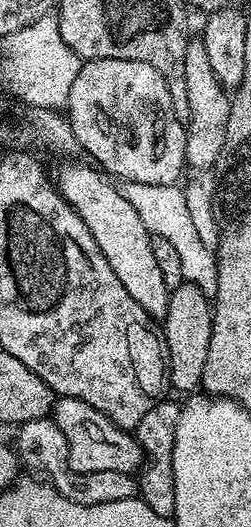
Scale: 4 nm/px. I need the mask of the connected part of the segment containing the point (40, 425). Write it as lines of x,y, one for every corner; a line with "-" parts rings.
47,416
21,423
17,430
16,453
21,465
25,469
26,466
30,469
27,471
48,480
54,490
63,494
68,500
81,506
91,506
92,504
108,504
112,500
128,500
139,497
140,482
134,474
125,474
124,472
88,472
85,474
74,470
70,463
70,453
68,444
64,440
64,432
60,432
53,417

